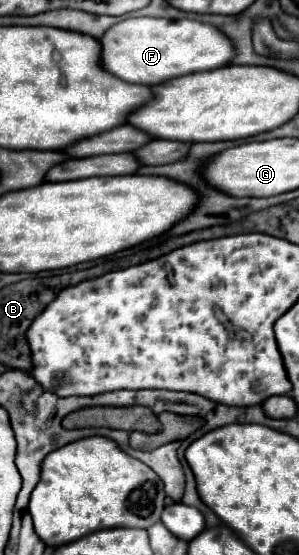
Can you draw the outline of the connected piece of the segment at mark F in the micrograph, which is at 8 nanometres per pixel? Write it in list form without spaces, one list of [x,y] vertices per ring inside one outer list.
[[[130,17],[110,27],[100,43],[104,69],[122,81],[142,85],[158,85],[188,73],[212,71],[228,65],[236,57],[236,47],[230,37],[210,23],[192,19],[170,21],[154,17]]]

